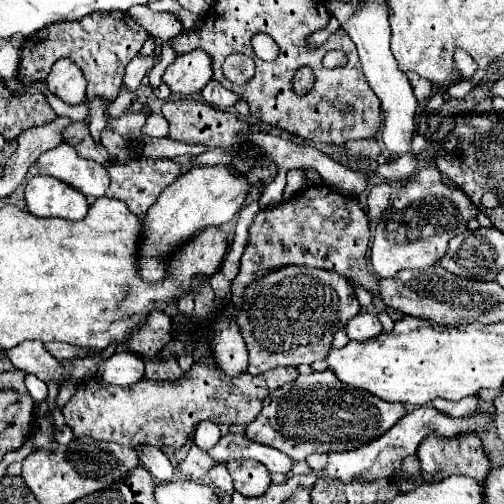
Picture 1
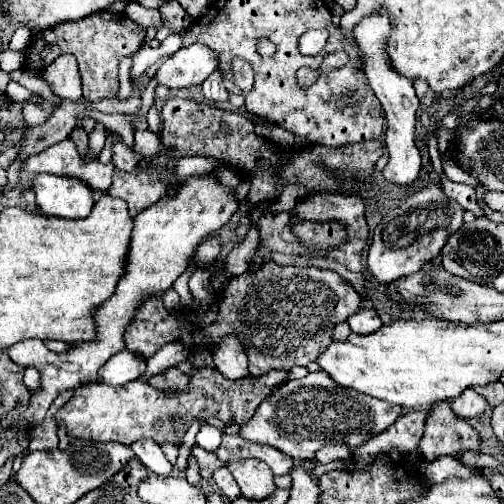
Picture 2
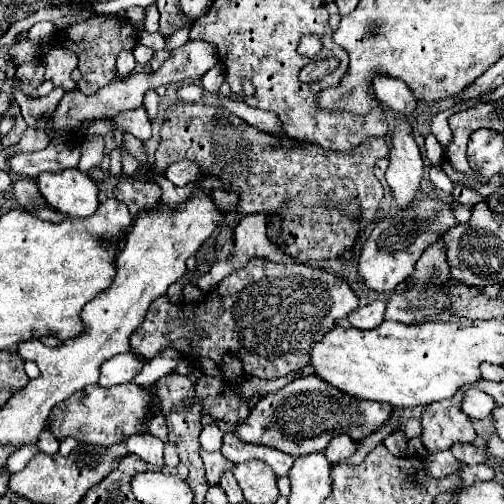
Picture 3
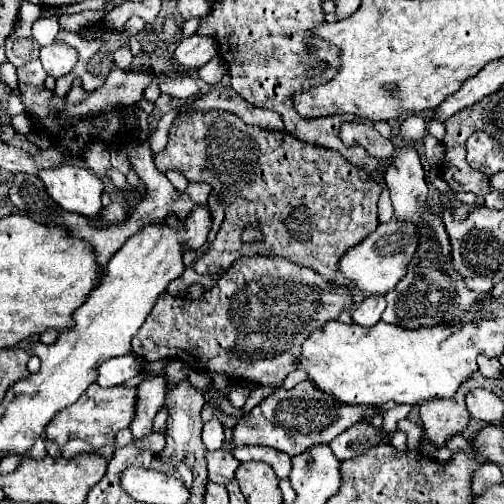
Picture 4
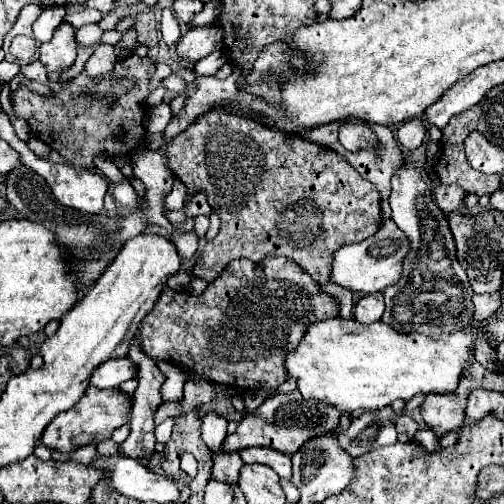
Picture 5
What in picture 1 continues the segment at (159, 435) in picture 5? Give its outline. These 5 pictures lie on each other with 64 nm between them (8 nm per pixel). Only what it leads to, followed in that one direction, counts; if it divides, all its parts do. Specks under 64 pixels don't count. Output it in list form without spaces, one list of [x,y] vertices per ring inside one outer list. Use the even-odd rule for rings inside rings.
[[[140,444],[136,452],[140,458],[140,464],[150,472],[154,482],[166,482],[174,478],[174,466],[170,464],[170,460],[164,456],[160,448],[154,448],[150,444]]]

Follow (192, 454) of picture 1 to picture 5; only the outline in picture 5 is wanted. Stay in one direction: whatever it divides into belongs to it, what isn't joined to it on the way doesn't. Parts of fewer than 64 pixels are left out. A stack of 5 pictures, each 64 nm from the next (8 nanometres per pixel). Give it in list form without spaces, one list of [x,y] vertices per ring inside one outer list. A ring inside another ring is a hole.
[[[218,452],[212,456],[214,466],[212,466],[212,478],[214,480],[222,480],[228,484],[238,484],[240,478],[240,468],[244,466],[242,458],[238,452]]]

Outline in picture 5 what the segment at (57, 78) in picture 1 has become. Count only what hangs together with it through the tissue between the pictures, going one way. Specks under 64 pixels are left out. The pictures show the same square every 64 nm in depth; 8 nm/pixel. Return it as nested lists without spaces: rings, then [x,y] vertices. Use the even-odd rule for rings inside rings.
[[[62,22],[50,42],[40,44],[40,62],[46,66],[48,72],[68,68],[76,60],[76,28],[68,22]]]

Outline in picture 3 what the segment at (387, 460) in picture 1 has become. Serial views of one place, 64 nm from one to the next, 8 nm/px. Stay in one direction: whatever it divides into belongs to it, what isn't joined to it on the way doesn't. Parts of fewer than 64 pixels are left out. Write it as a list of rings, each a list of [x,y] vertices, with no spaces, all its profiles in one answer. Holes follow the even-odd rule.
[[[404,420],[404,422],[400,422],[400,424],[398,424],[398,428],[400,428],[400,430],[404,430],[406,440],[410,440],[410,438],[414,438],[414,436],[418,436],[418,434],[422,432],[420,420]]]

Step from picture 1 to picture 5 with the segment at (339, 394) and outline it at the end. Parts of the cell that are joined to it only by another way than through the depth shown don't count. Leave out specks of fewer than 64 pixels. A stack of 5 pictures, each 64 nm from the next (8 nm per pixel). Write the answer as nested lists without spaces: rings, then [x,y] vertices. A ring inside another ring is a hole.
[[[296,390],[290,394],[274,394],[262,406],[258,406],[258,410],[248,414],[238,424],[234,434],[226,436],[222,444],[222,452],[238,452],[250,446],[266,446],[292,456],[292,452],[296,452],[300,444],[308,440],[308,436],[320,436],[320,432],[324,430],[334,430],[342,414],[344,412],[340,412],[338,408],[328,408],[326,404],[320,404],[318,400],[304,400],[300,392]]]

